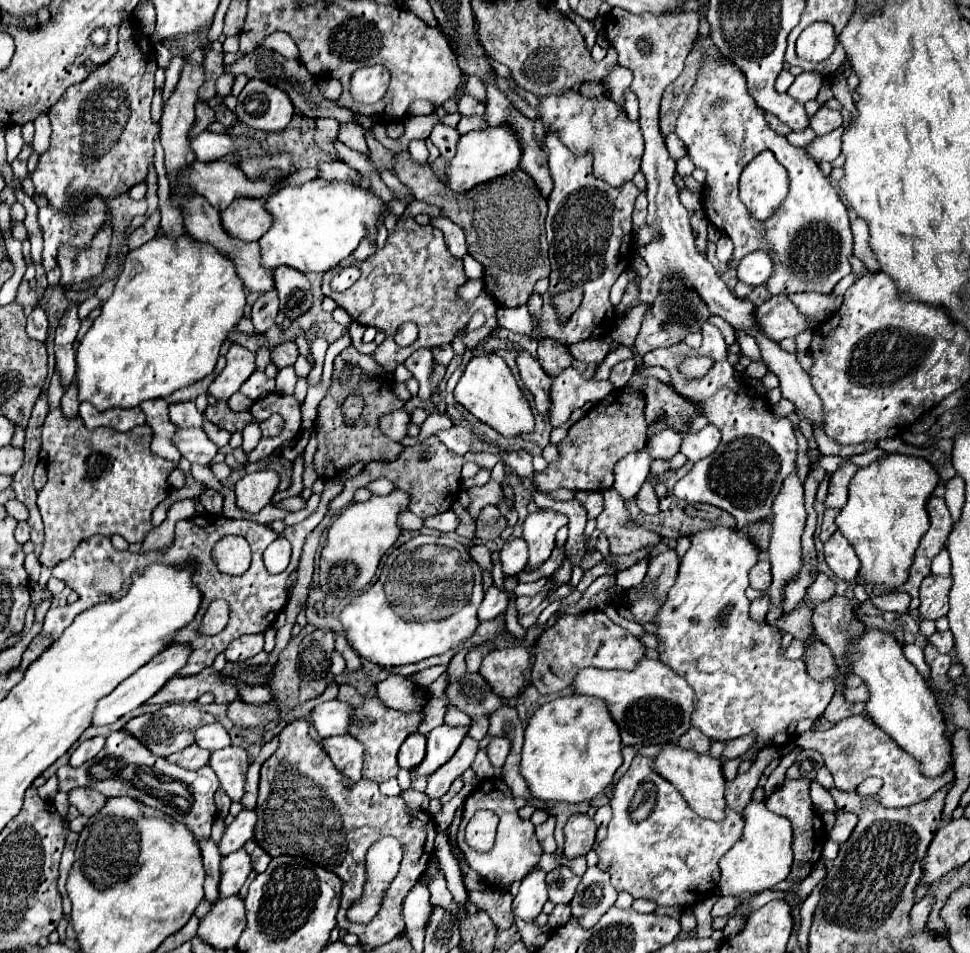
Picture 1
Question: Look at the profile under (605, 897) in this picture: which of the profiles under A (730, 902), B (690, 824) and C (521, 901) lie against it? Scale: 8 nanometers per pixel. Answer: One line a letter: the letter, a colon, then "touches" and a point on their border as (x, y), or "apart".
A: apart
B: touches (610, 877)
C: apart

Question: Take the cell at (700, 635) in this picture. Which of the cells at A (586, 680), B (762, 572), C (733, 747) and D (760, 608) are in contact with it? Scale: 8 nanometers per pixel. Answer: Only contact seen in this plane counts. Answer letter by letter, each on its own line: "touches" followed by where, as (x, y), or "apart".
A: touches (688, 685)
B: touches (750, 570)
C: touches (745, 735)
D: touches (753, 619)

